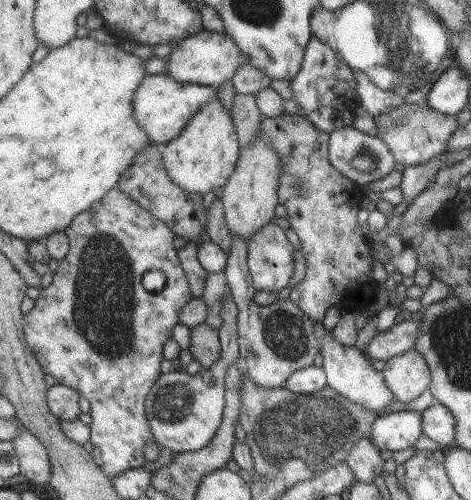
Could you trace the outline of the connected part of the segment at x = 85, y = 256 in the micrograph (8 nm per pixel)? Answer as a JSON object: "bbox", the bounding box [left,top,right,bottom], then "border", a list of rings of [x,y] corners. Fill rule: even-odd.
{"bbox":[23,187,193,479],"border":[[[117,187],[107,192],[107,194],[97,202],[94,202],[85,212],[80,212],[73,219],[73,223],[65,229],[70,250],[67,257],[59,263],[57,272],[53,274],[53,282],[48,288],[41,289],[39,299],[35,301],[34,308],[23,316],[24,335],[26,343],[31,352],[38,360],[41,369],[45,375],[51,374],[61,385],[75,389],[80,396],[84,396],[90,402],[90,414],[92,423],[90,424],[90,442],[93,447],[92,457],[99,465],[99,468],[112,479],[121,474],[125,470],[131,468],[139,468],[145,462],[143,452],[147,444],[155,442],[148,416],[145,410],[145,399],[151,390],[151,387],[157,383],[161,377],[161,363],[164,359],[163,349],[167,340],[172,338],[172,329],[179,324],[179,314],[183,310],[183,306],[193,300],[193,294],[190,290],[190,284],[186,278],[183,268],[179,263],[178,252],[174,246],[176,239],[173,230],[163,224],[162,220],[156,219],[148,210],[139,206],[130,196],[121,192]],[[149,270],[161,270],[167,278],[165,289],[157,293],[149,293],[142,286],[143,274]]]}

